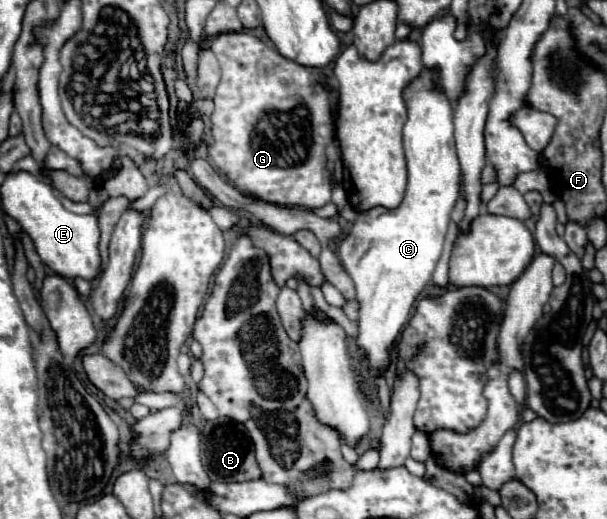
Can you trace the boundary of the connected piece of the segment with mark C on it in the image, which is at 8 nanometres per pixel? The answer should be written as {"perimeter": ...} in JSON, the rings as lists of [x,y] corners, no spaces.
{"perimeter":[[[426,69],[408,85],[404,91],[404,99],[408,105],[408,121],[404,125],[404,153],[408,161],[408,189],[402,203],[396,209],[372,207],[362,211],[354,221],[350,235],[340,243],[338,255],[340,261],[356,285],[356,301],[360,305],[358,311],[358,335],[356,347],[362,361],[362,367],[370,377],[382,375],[394,363],[394,349],[408,327],[412,309],[426,291],[432,281],[432,273],[442,255],[446,229],[450,223],[450,211],[460,197],[460,163],[454,149],[454,125],[452,125],[452,103],[446,95],[434,89],[436,75]]]}

